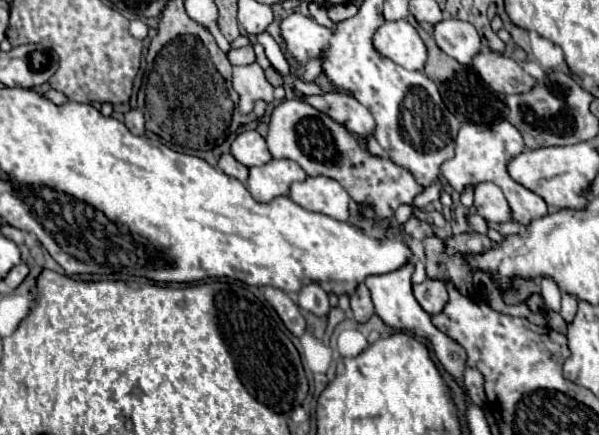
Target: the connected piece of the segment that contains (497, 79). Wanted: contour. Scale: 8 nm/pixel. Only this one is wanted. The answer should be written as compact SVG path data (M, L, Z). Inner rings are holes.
M483 51L475 55L473 67L483 77L483 81L497 93L523 93L535 87L535 79L529 77L517 65L517 61L513 61L511 57L503 57L501 53Z

